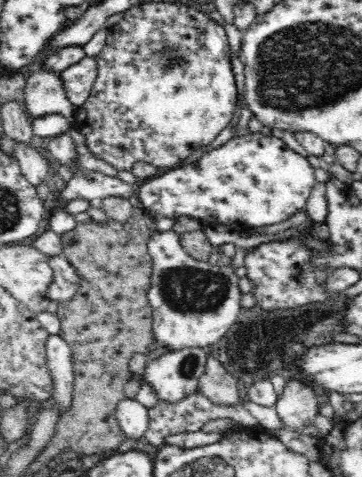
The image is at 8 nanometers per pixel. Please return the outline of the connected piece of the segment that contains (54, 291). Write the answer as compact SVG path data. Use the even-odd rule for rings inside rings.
M49 256L48 262L54 269L54 282L50 284L48 296L54 302L70 302L78 292L82 277L64 256Z

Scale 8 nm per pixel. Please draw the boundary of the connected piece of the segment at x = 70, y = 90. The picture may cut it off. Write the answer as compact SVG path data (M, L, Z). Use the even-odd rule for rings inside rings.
M87 56L59 74L66 97L71 104L80 106L86 102L92 93L96 75L97 62L94 57Z

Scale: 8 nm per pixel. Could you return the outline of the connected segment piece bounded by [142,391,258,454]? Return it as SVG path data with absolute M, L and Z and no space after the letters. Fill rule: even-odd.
M192 392L188 394L182 402L178 404L168 405L164 402L157 402L153 407L148 409L149 426L144 434L144 444L142 445L148 454L154 453L163 445L165 438L171 434L180 434L180 432L198 432L206 422L216 418L230 418L239 422L244 427L253 427L258 425L258 419L252 416L241 403L238 406L214 406L203 393Z

